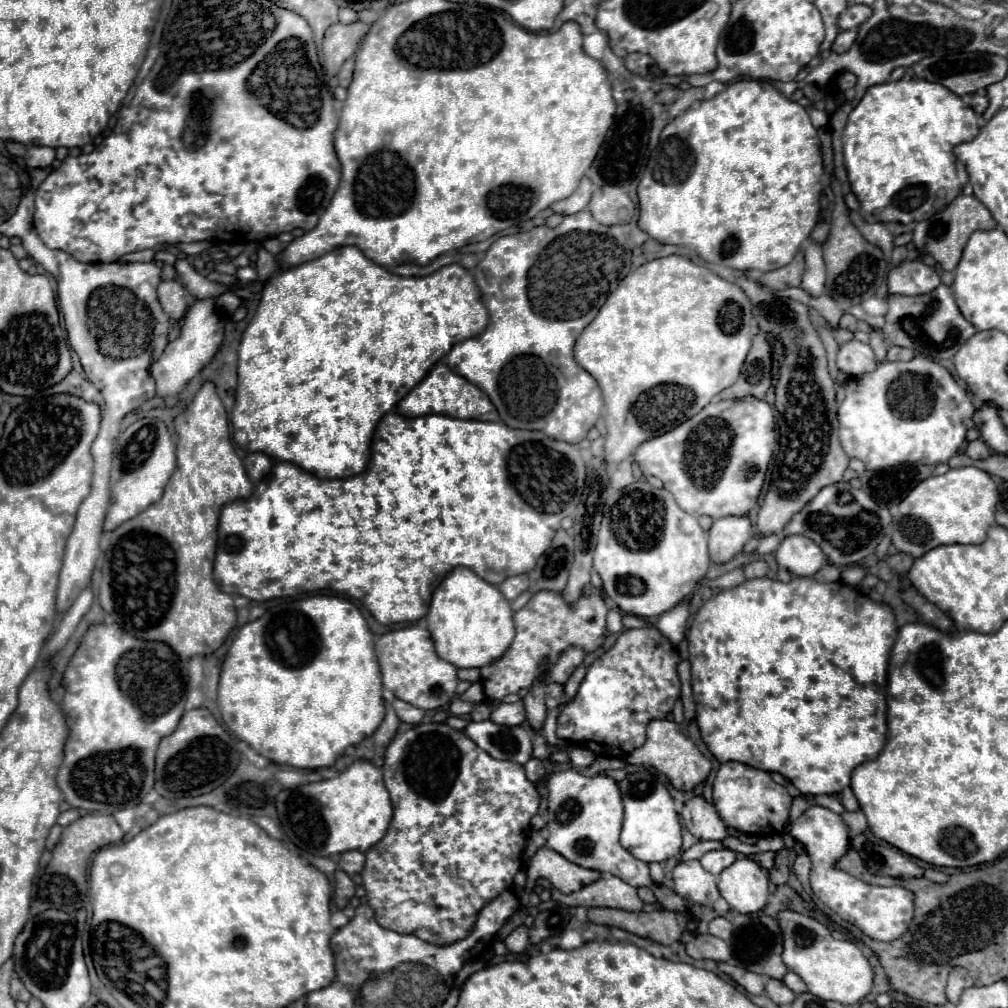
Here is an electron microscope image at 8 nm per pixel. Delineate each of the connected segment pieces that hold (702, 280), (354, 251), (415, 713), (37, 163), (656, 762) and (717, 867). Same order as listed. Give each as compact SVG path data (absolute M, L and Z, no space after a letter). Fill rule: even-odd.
M680 255L654 259L628 273L574 345L578 365L598 381L604 395L604 419L608 427L606 459L620 463L632 457L644 441L664 435L700 413L720 391L736 383L750 345L752 309L748 297L736 283L724 281L708 267L694 265ZM642 393L644 405L634 405Z
M338 247L314 261L284 269L276 273L266 287L262 289L262 297L258 309L242 335L242 343L238 347L238 387L236 387L236 405L232 411L234 425L234 441L248 453L264 453L274 461L288 461L312 473L320 479L348 479L362 473L368 467L372 457L372 433L380 419L390 413L398 401L408 395L412 387L416 387L428 371L438 363L452 345L466 341L470 337L480 335L488 325L488 311L480 301L480 291L474 285L474 277L460 265L446 265L428 277L400 277L388 273L384 267L372 263L358 247Z
M394 699L394 701L392 701L392 705L394 705L396 715L398 715L404 723L412 723L412 725L416 725L416 723L420 723L420 721L422 721L422 717L424 717L424 711L422 711L422 709L412 707L412 705L410 705L410 703L406 703L406 701Z
M38 145L28 147L24 161L28 167L40 167L40 169L50 167L54 161L54 149L52 147L38 147Z
M662 719L662 721L652 721L648 725L648 739L646 743L632 751L626 761L630 765L644 765L644 767L654 767L658 773L666 775L668 781L680 789L680 791L692 791L696 785L700 785L708 773L710 773L710 761L698 751L698 747L688 739L688 735L682 731L682 727L674 721Z
M722 849L722 851L708 851L700 863L702 867L712 873L712 875L720 875L726 867L730 867L736 861L736 851L730 849Z

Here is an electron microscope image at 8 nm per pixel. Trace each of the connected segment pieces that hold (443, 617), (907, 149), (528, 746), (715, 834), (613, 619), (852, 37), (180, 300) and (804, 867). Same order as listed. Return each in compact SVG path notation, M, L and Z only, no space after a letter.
M456 567L456 571L436 587L426 623L440 659L458 669L480 669L498 661L514 641L512 615L510 603L500 595L498 587L486 583L466 567Z
M902 77L900 81L888 81L888 83L880 83L880 85L872 85L866 95L862 97L862 101L852 109L852 113L848 115L848 123L842 135L844 163L846 163L846 171L848 171L848 181L850 187L854 191L854 195L858 197L860 203L860 213L868 223L886 223L886 221L898 221L898 223L912 223L912 221L924 221L928 217L932 217L934 213L940 213L960 191L962 187L968 183L968 173L964 169L964 165L960 165L954 157L954 147L966 141L972 141L978 135L978 119L976 113L964 105L964 101L952 93L950 89L946 89L940 83L930 83L918 77Z
M472 721L464 733L494 759L518 765L526 765L532 759L532 743L524 727L500 727L492 721Z
M692 797L690 801L686 801L682 809L682 821L688 831L702 841L722 841L728 837L726 825L718 817L714 805L704 801L702 797Z
M610 609L608 611L608 619L606 619L606 627L610 633L620 633L624 631L624 625L622 625L622 615L618 609Z
M848 29L848 31L840 31L834 45L832 45L832 51L836 53L844 53L852 47L852 43L856 41L856 29Z
M178 279L162 281L158 287L158 299L170 319L178 321L184 317L186 307L188 307L188 299L184 299L184 287Z
M798 855L794 859L794 865L792 865L792 871L794 875L798 877L798 881L802 883L804 889L808 889L808 873L810 873L810 859L806 855Z

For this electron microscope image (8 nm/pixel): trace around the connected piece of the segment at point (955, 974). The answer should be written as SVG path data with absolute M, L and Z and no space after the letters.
M954 967L950 977L948 977L948 987L946 987L946 997L948 1001L952 1003L958 1003L960 1001L960 995L964 989L972 987L974 985L974 979L970 977L970 973L962 967Z

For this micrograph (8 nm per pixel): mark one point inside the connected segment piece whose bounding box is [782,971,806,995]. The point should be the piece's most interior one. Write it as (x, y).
(792, 980)

